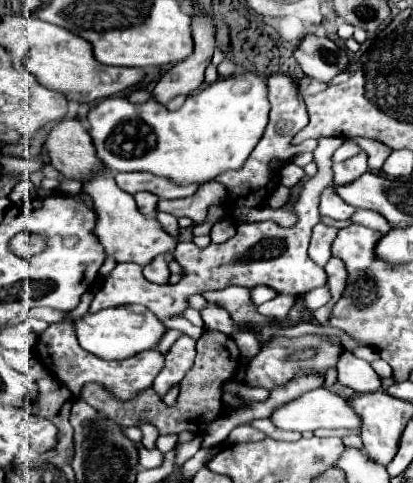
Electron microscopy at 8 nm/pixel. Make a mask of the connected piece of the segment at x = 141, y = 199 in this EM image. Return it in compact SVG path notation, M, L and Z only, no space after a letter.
M136 192L134 200L136 200L136 204L138 204L138 208L142 210L144 216L152 216L156 212L156 204L158 204L156 194L152 194L152 192Z

